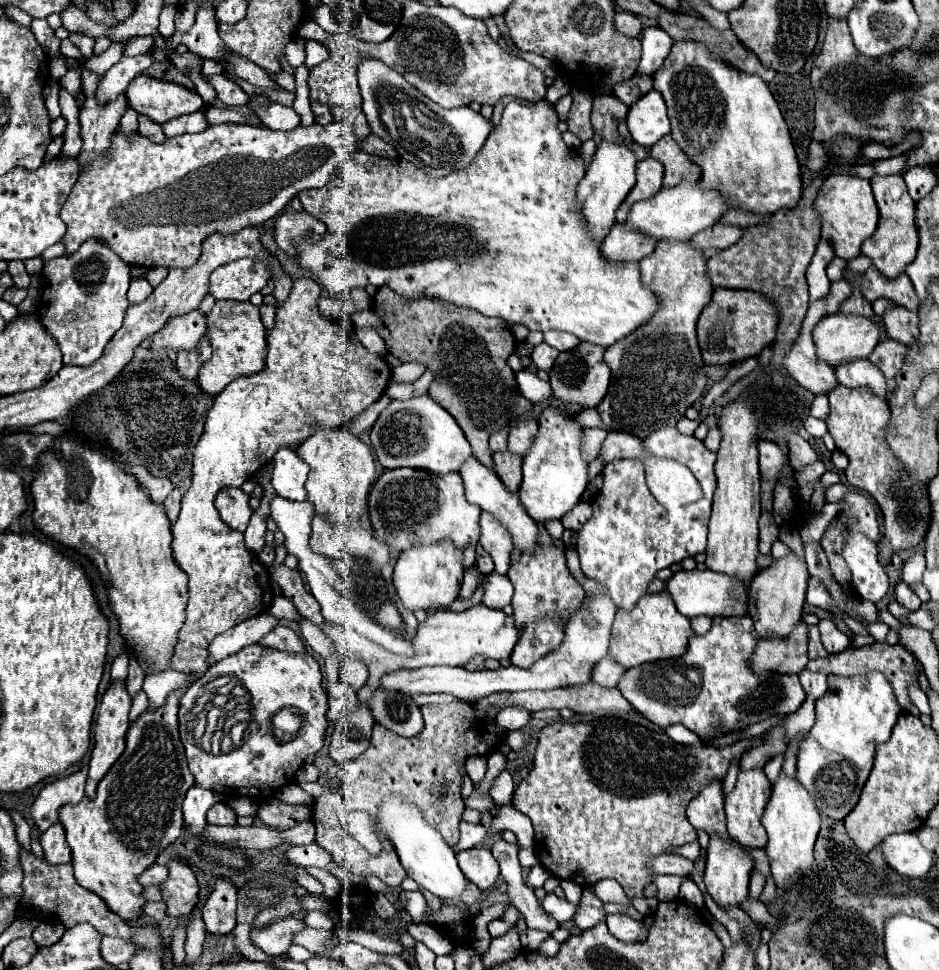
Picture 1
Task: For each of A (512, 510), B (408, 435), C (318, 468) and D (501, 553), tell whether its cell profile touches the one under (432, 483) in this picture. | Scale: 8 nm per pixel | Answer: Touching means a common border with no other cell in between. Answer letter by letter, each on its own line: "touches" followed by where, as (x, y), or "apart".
A: touches (465, 495)
B: touches (422, 469)
C: touches (370, 490)
D: touches (479, 527)

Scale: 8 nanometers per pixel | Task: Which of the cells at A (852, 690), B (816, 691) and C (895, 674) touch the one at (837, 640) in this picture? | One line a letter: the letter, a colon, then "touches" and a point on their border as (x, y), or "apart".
A: apart
B: apart
C: touches (839, 651)

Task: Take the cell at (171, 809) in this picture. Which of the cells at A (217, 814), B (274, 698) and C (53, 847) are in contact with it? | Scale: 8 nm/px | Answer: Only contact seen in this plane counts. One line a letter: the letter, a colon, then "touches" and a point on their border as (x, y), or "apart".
A: apart
B: touches (182, 742)
C: touches (66, 840)

